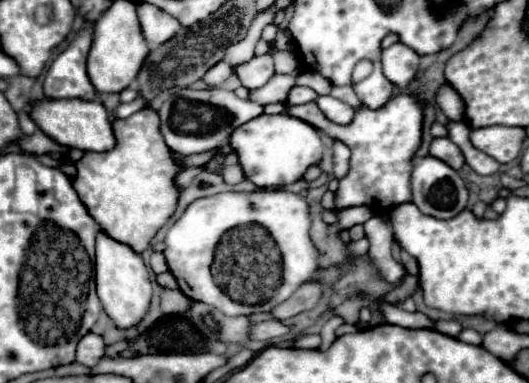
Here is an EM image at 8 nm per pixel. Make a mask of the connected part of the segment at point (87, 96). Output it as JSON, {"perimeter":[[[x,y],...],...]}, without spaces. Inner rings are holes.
{"perimeter":[[[86,24],[76,34],[74,42],[52,62],[44,80],[46,98],[96,100],[98,92],[86,72],[90,46],[92,46],[92,24]]]}

